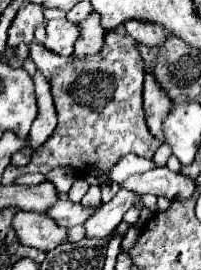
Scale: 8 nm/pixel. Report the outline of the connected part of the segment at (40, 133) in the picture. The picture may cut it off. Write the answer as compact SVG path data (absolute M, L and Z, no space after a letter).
M36 72L34 76L34 86L36 86L36 100L38 100L38 116L30 130L30 144L40 146L44 144L44 138L50 136L52 130L56 128L56 110L50 96L50 84L40 72Z

